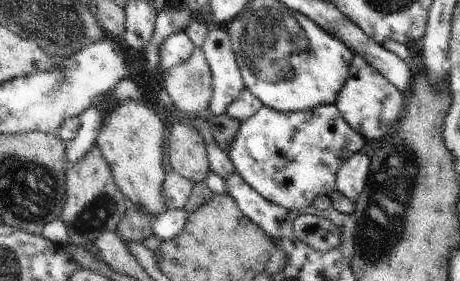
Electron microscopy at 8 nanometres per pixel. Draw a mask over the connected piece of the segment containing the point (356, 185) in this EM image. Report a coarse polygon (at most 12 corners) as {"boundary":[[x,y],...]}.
{"boundary":[[358,151],[338,169],[335,189],[356,202],[371,159]]}

